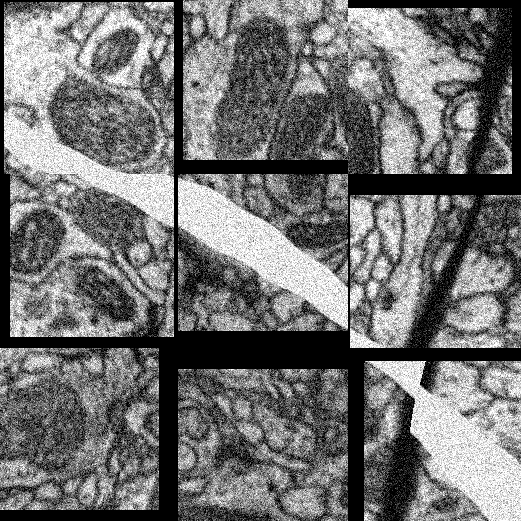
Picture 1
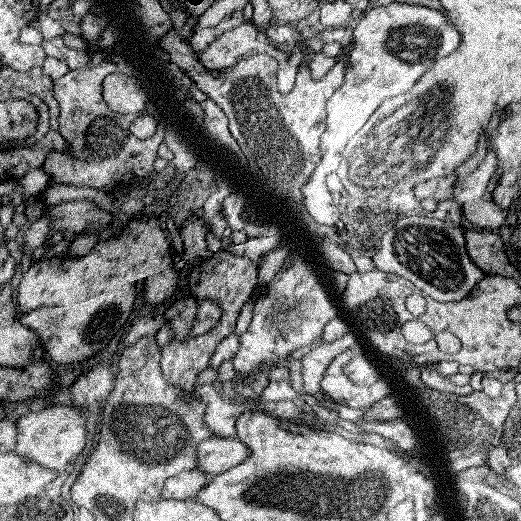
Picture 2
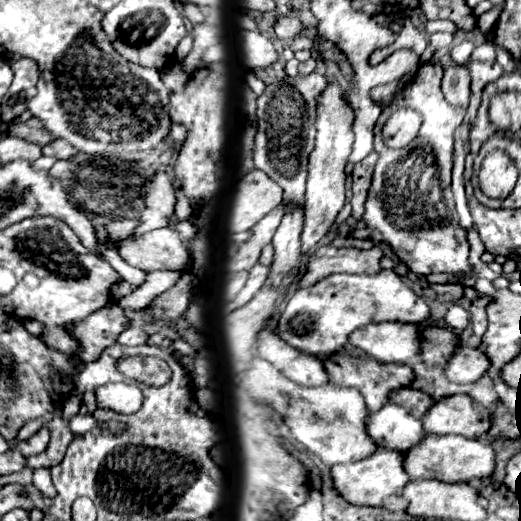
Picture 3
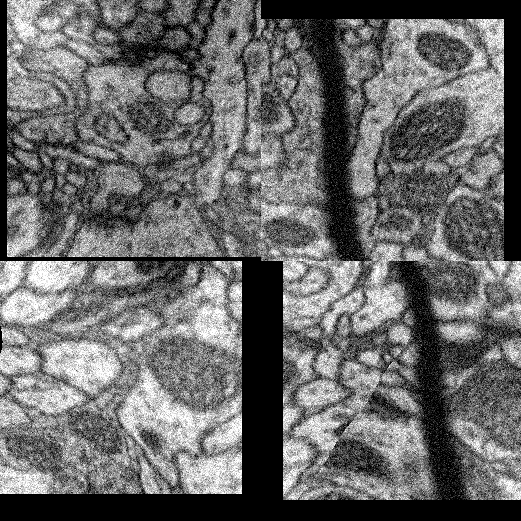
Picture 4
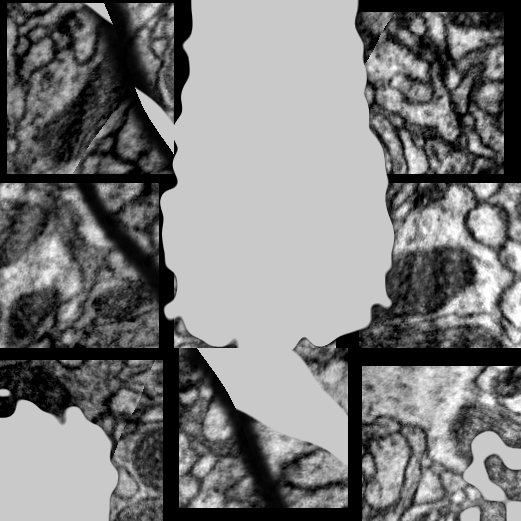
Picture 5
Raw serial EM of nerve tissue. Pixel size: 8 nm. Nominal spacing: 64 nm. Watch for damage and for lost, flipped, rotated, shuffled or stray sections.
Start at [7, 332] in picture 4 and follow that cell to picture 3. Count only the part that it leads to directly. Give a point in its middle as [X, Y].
[418, 404]

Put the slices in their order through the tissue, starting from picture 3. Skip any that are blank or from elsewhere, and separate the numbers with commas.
3, 1, 5, 2, 4

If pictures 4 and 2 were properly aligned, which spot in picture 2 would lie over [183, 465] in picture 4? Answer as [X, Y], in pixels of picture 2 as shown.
[135, 513]

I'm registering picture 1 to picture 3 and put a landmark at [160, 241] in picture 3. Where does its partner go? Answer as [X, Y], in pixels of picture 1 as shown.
[165, 264]

